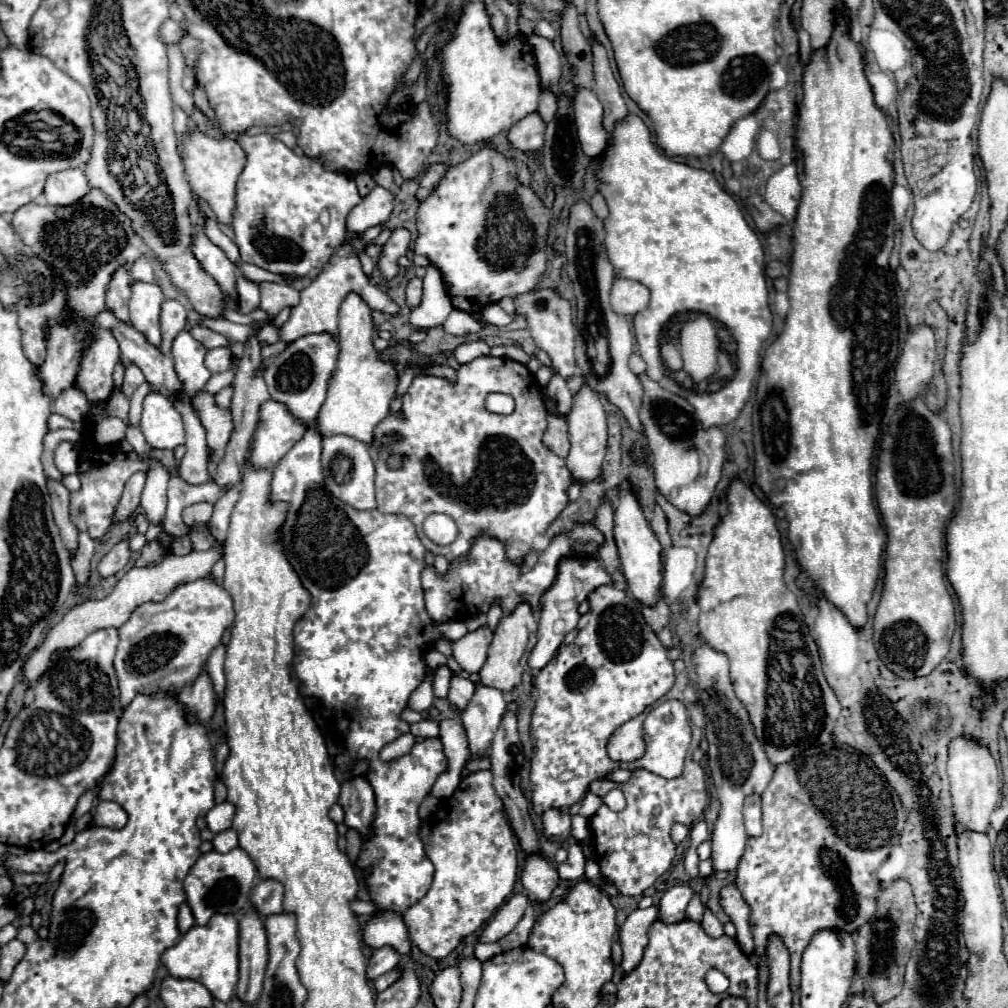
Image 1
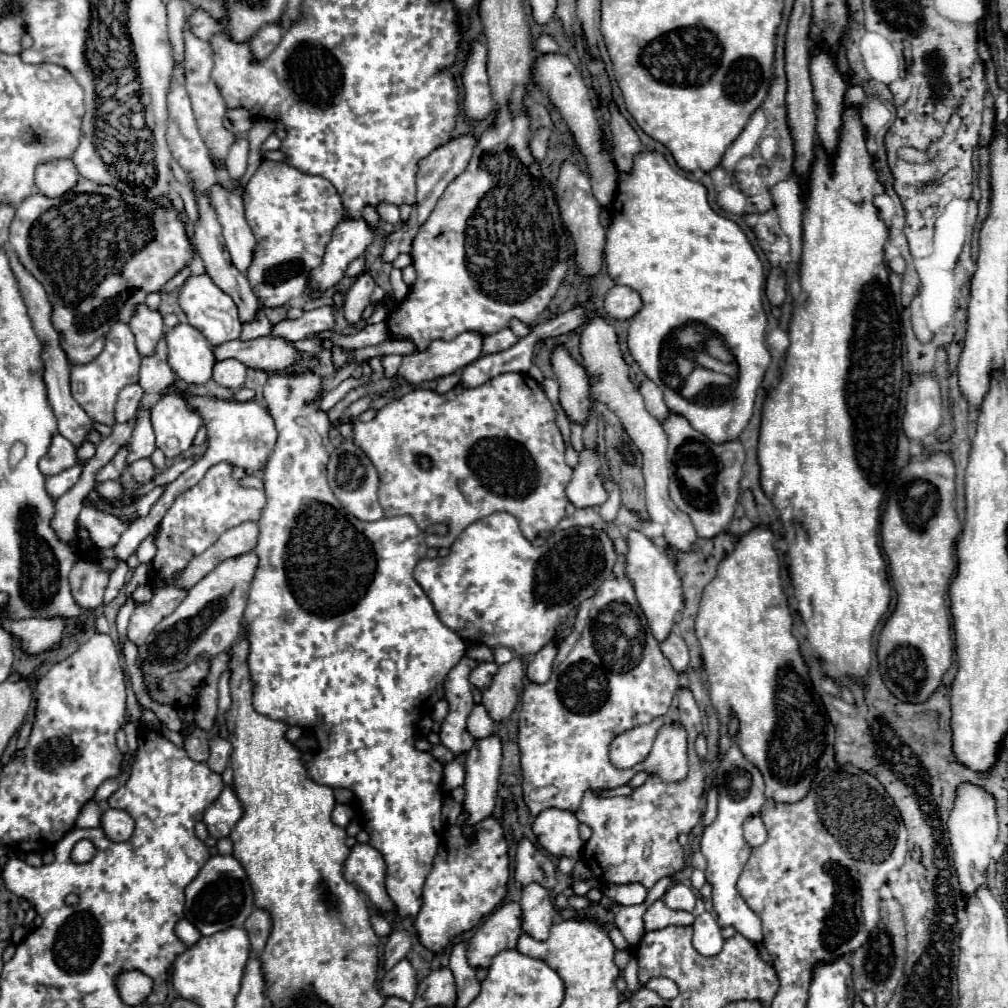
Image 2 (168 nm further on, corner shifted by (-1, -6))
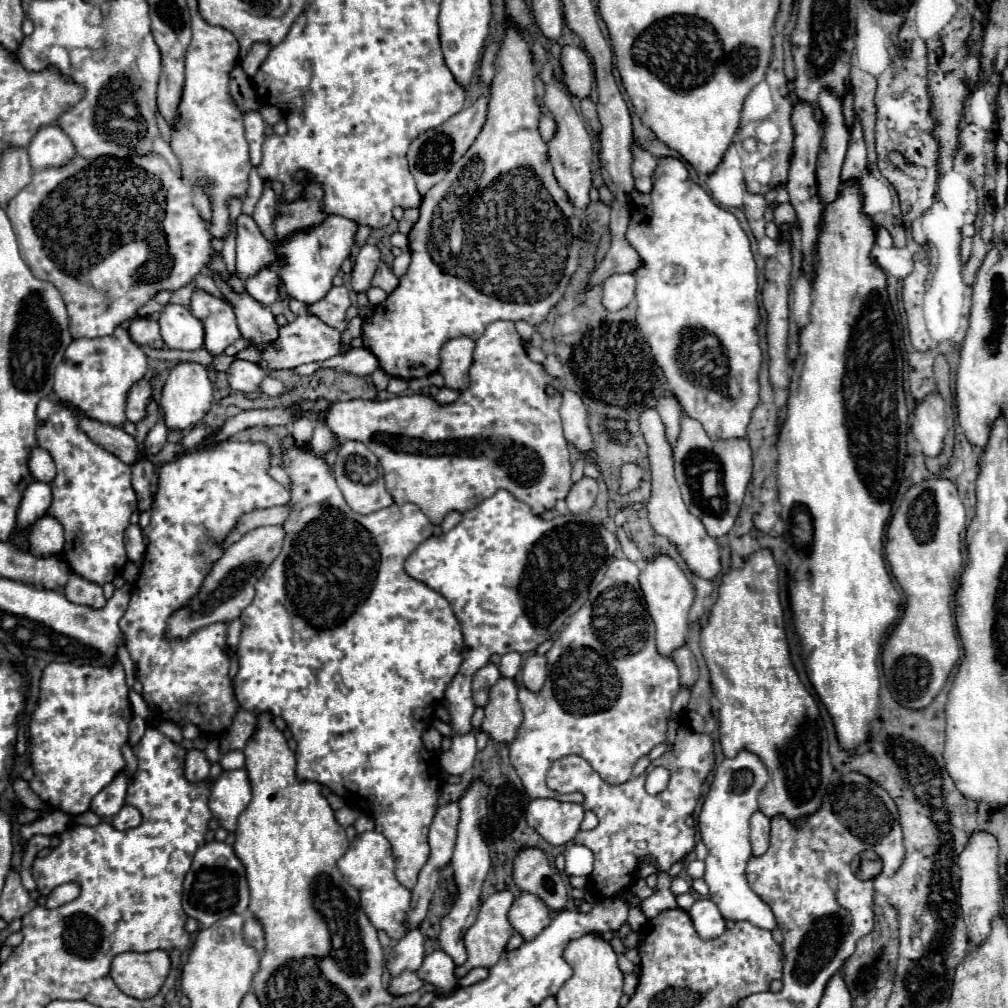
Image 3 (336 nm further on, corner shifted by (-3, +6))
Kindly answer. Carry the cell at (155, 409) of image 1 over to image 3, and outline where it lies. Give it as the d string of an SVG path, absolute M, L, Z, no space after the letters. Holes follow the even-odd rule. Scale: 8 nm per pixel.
M182 361L176 367L172 367L164 389L162 389L162 399L160 407L166 419L168 429L188 429L194 427L204 419L212 405L212 383L208 379L208 369L200 363L194 361Z

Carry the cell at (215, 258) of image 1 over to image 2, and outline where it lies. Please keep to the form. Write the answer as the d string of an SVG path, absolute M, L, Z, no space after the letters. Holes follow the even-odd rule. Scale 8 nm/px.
M190 275L186 283L180 287L180 307L188 317L188 323L196 327L212 345L220 345L230 339L240 337L240 319L238 319L238 307L234 307L234 301L230 295L226 295L220 287L214 287L214 281L210 275Z

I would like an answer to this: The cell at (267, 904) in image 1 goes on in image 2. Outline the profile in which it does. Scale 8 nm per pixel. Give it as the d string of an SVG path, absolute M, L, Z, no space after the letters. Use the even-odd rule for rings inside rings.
M254 909L252 915L246 919L244 929L250 935L250 943L252 943L252 955L260 957L262 949L270 937L272 931L272 917L266 909Z

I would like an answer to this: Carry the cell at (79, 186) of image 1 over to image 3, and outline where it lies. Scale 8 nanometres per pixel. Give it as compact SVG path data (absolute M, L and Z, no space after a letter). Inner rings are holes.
M44 125L32 137L28 145L28 157L32 169L60 167L76 155L76 149L68 135L58 125Z

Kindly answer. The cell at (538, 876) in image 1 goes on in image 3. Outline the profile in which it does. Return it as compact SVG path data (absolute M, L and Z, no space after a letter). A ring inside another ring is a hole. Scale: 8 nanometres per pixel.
M522 893L510 907L508 921L512 923L514 931L522 935L524 941L532 941L540 931L544 931L550 923L548 907L534 895Z

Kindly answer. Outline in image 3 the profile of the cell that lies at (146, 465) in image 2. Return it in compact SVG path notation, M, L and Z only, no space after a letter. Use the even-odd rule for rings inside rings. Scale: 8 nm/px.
M162 417L146 435L144 447L148 449L148 453L158 453L164 443L166 443L166 425L164 425L164 417Z

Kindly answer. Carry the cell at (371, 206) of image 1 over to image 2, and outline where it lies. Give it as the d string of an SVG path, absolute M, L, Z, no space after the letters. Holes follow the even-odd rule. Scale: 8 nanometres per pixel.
M346 217L332 235L332 241L326 245L324 263L310 273L312 289L324 291L334 287L342 277L346 267L360 255L364 255L366 247L374 241L374 227L366 223L366 219L350 219Z

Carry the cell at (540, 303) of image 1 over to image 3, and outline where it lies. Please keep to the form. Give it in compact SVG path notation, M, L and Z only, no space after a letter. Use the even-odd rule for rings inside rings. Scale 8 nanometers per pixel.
M572 391L562 393L560 419L562 419L566 443L574 445L580 453L592 451L594 445L592 445L592 435L588 429L586 405L582 403L582 399L576 393L572 393Z

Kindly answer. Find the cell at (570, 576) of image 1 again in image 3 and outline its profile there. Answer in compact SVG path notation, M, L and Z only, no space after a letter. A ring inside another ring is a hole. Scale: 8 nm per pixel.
M532 653L522 667L522 681L524 687L528 687L530 691L540 691L540 687L546 681L546 659L542 655Z

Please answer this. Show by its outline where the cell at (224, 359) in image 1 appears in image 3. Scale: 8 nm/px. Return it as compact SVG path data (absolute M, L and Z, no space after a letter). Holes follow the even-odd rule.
M234 361L230 369L226 371L228 383L234 391L242 393L256 393L260 389L260 383L268 377L268 371L262 367L250 363L250 361Z

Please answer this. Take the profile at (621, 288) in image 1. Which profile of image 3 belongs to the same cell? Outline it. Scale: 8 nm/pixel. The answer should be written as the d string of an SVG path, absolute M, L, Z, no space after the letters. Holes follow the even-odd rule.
M612 275L602 283L602 303L608 311L620 311L634 299L634 275Z

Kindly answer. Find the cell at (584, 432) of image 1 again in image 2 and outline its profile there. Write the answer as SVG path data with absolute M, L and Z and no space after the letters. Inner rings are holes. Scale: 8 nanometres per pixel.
M582 449L574 475L566 487L570 503L580 507L596 507L608 499L608 493L598 477L602 467L602 453L598 449Z

